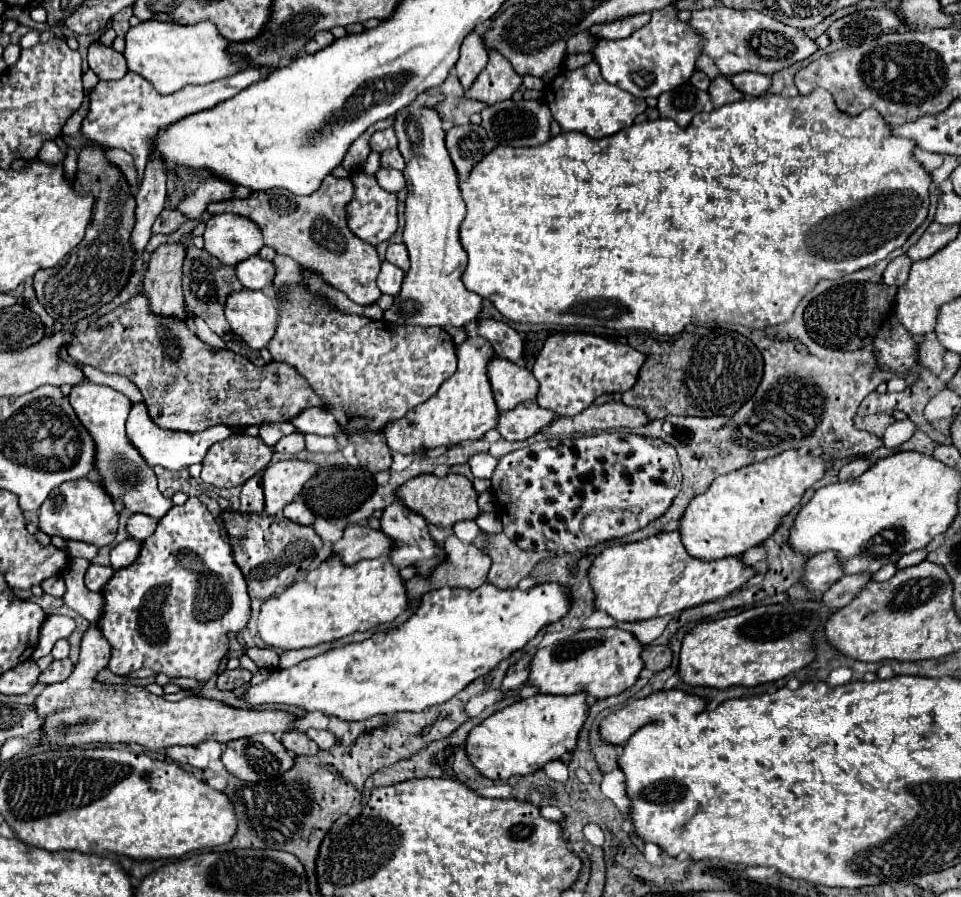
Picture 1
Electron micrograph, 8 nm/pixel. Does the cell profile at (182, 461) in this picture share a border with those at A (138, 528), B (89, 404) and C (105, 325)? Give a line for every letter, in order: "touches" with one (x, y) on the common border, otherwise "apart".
A: apart
B: touches (132, 443)
C: touches (178, 429)

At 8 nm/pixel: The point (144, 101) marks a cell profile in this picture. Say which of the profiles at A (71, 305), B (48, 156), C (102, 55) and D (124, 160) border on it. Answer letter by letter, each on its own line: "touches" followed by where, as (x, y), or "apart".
A: touches (97, 144)
B: apart
C: touches (113, 80)
D: touches (127, 153)

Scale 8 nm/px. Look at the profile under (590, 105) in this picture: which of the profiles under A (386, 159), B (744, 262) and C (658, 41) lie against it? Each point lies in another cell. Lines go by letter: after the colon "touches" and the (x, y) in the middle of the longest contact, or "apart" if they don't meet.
A: apart
B: touches (597, 137)
C: touches (613, 84)

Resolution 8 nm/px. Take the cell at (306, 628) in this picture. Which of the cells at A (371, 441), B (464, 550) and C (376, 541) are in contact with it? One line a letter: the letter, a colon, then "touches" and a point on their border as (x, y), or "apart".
A: apart
B: touches (406, 597)
C: touches (358, 561)

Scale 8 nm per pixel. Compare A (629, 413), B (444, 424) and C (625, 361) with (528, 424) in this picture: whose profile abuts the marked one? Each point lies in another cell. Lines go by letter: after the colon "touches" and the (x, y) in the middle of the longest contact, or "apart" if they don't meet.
A: touches (546, 425)
B: touches (498, 419)
C: touches (546, 408)

